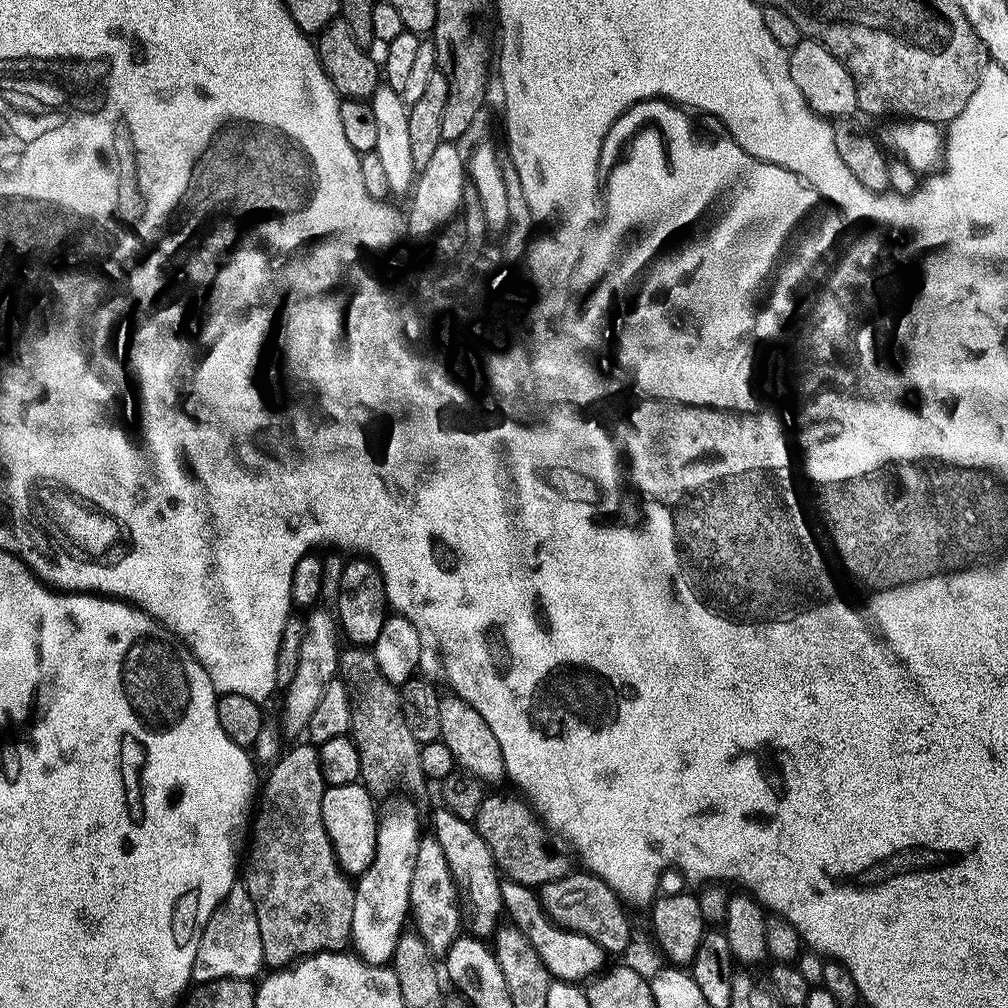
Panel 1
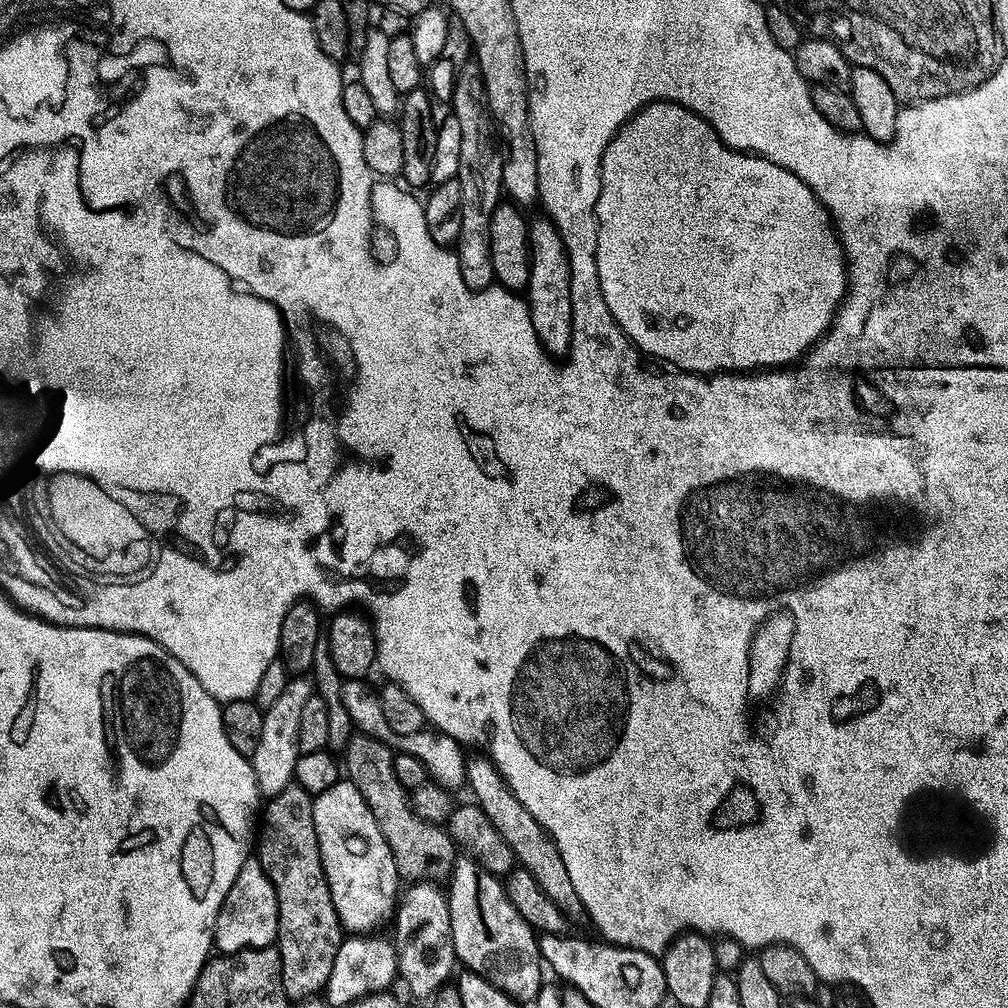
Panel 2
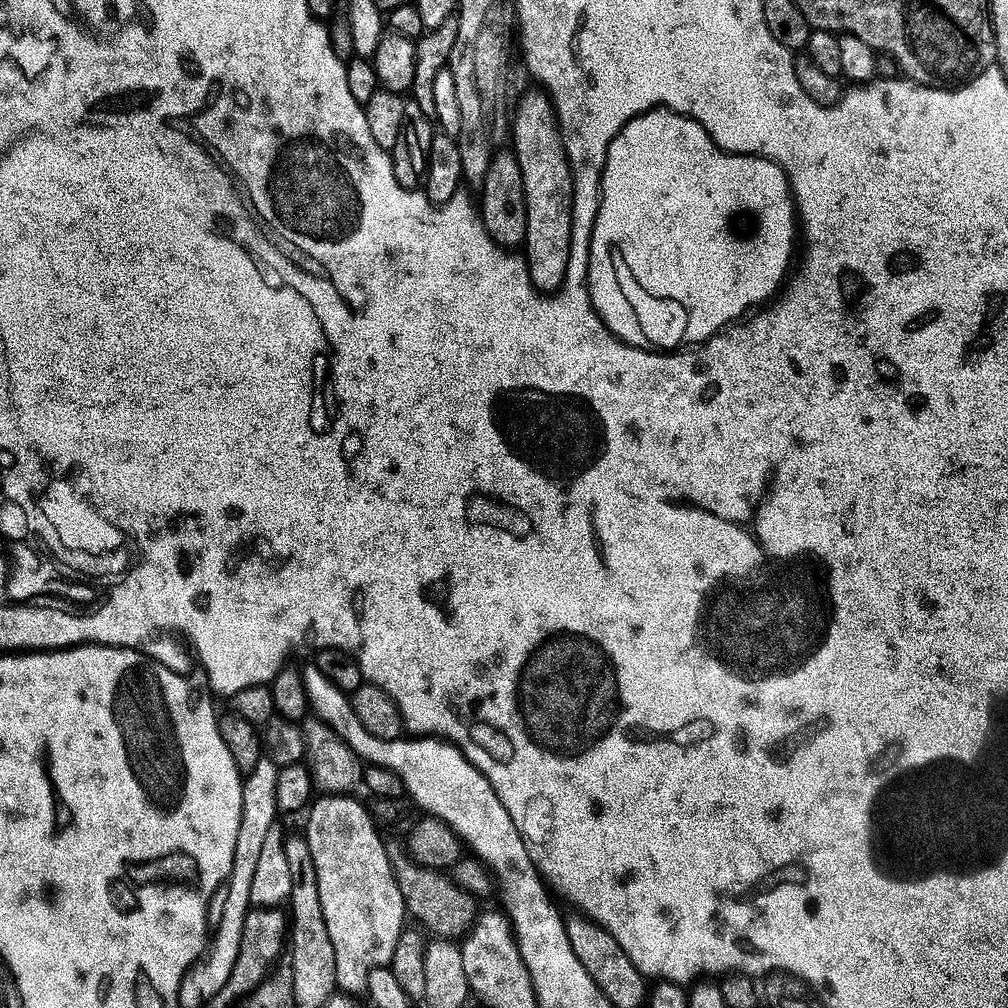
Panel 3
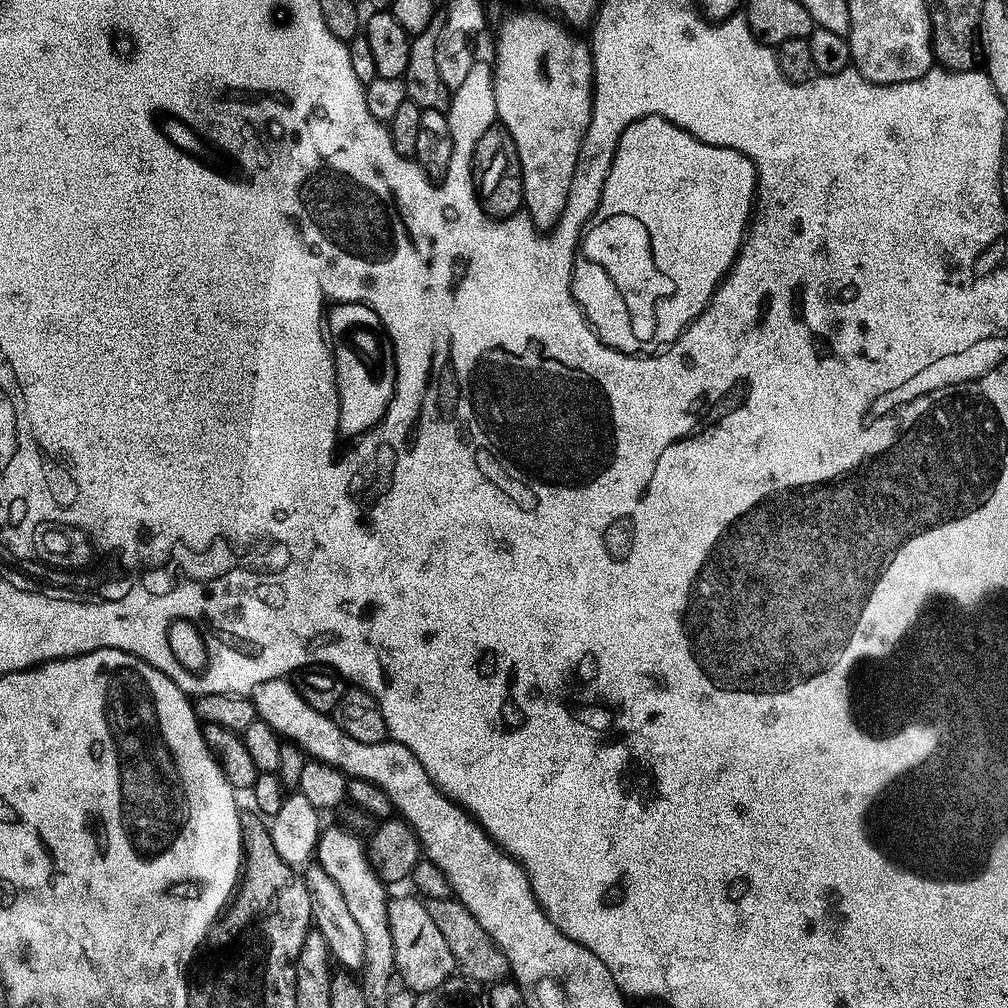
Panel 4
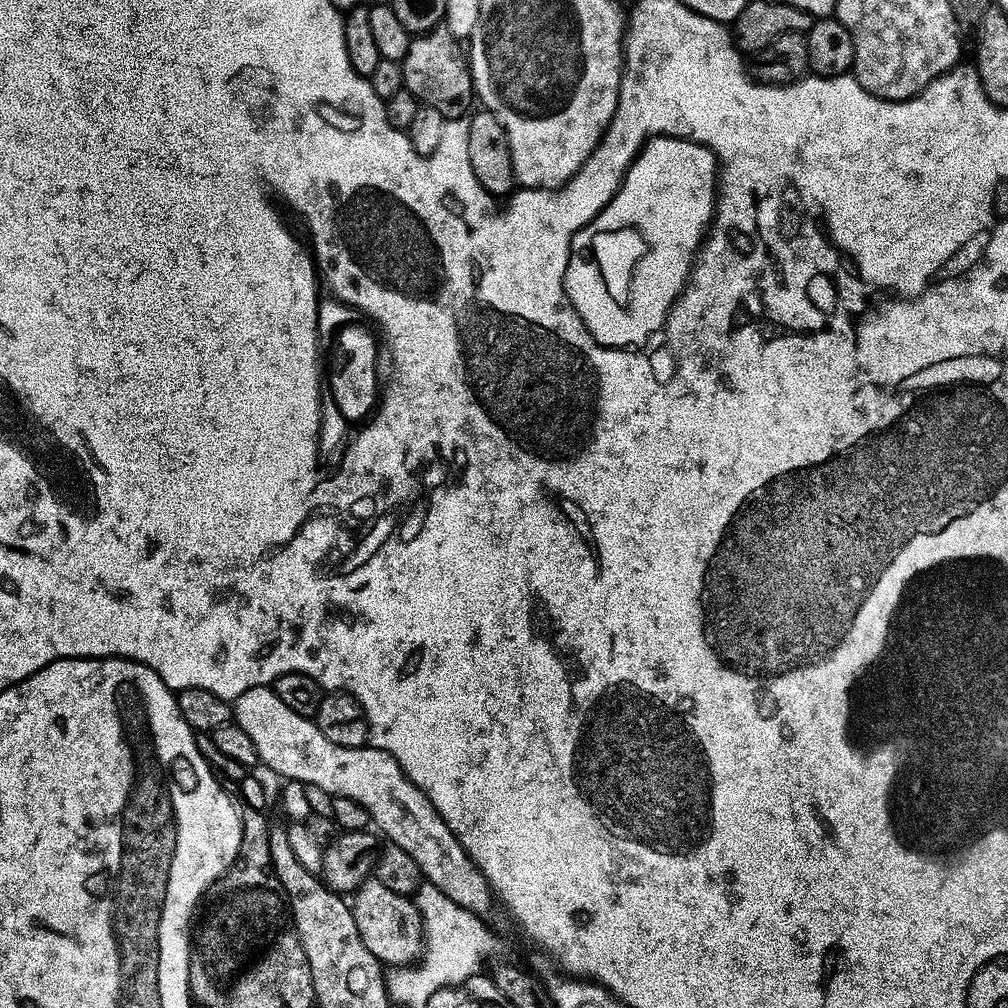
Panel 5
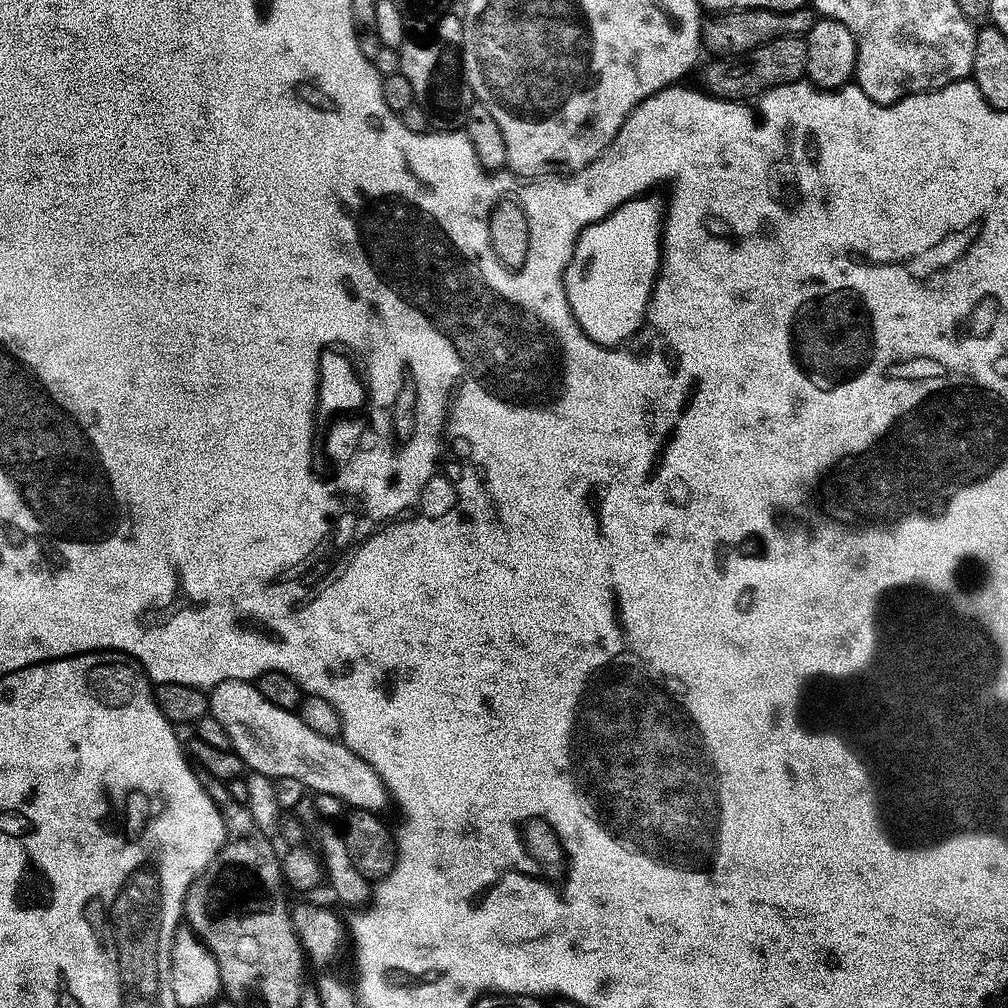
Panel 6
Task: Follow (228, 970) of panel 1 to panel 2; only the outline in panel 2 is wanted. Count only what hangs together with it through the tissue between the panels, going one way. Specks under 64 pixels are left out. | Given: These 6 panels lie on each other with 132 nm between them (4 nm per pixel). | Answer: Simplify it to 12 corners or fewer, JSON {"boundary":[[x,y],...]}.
{"boundary":[[250,858],[216,919],[233,956],[280,939],[274,882]]}

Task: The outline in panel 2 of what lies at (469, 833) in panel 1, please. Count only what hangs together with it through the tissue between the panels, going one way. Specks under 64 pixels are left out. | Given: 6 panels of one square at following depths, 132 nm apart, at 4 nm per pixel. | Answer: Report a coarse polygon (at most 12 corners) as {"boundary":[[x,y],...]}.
{"boundary":[[461,855],[446,891],[457,961],[517,1005],[546,987],[538,933]]}

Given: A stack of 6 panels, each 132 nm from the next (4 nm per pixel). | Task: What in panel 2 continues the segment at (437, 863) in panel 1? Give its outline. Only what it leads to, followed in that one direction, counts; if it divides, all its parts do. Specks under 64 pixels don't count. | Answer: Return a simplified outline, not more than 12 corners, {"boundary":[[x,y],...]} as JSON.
{"boundary":[[416,882],[394,913],[399,979],[431,1001],[457,975],[448,893]]}

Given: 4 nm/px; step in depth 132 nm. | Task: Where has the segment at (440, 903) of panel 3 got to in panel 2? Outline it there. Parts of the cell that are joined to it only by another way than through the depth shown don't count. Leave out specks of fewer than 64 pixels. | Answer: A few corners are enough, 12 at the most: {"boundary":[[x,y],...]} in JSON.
{"boundary":[[352,736],[347,783],[366,798],[401,881],[451,881],[456,844],[414,812],[389,745]]}

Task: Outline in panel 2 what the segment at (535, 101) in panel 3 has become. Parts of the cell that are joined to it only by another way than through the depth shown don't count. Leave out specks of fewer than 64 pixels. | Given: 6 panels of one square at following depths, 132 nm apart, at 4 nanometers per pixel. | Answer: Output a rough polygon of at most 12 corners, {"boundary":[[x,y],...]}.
{"boundary":[[533,219],[526,293],[548,355],[574,330],[570,258],[550,219]]}

